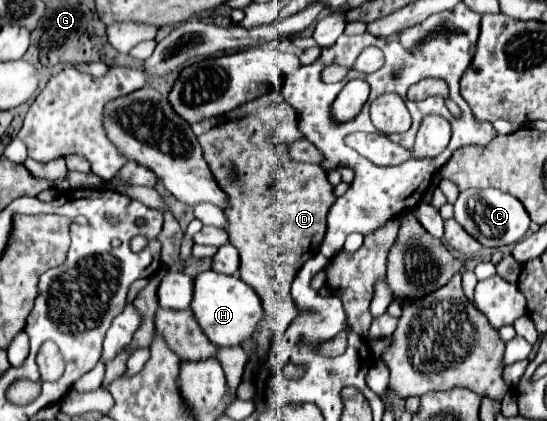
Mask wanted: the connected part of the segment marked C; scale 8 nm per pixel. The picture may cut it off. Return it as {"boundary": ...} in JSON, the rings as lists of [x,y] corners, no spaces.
{"boundary":[[[467,189],[461,191],[459,199],[455,201],[455,219],[457,223],[483,247],[501,247],[517,243],[529,231],[529,215],[519,199],[499,189]]]}

